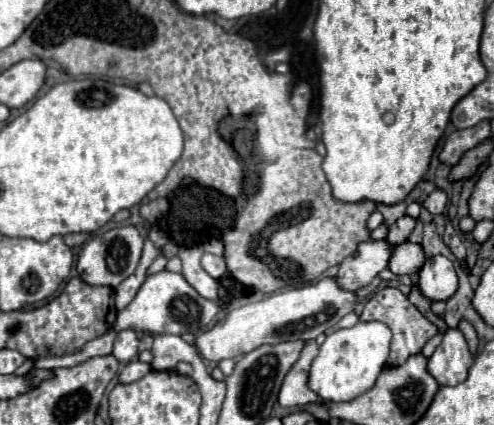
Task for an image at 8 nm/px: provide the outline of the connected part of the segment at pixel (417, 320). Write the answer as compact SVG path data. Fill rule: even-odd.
M387 287L377 291L363 307L363 313L359 317L361 321L383 321L385 325L389 325L391 333L393 333L393 341L391 341L391 355L389 355L389 365L403 365L411 355L417 355L423 345L437 335L437 327L423 317L417 307L413 303L409 303L409 299L395 287Z

